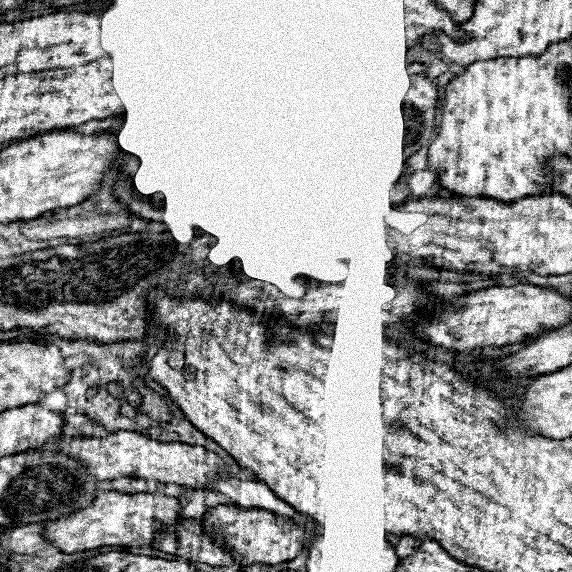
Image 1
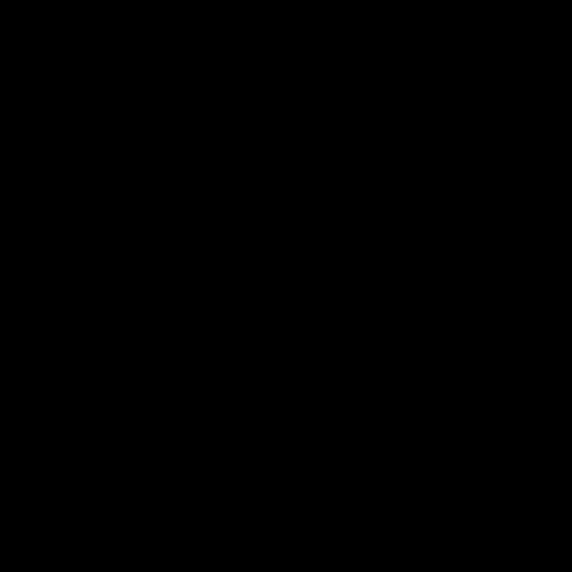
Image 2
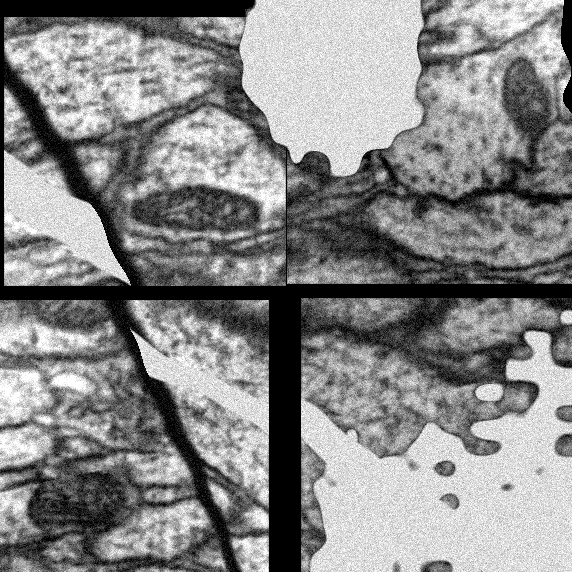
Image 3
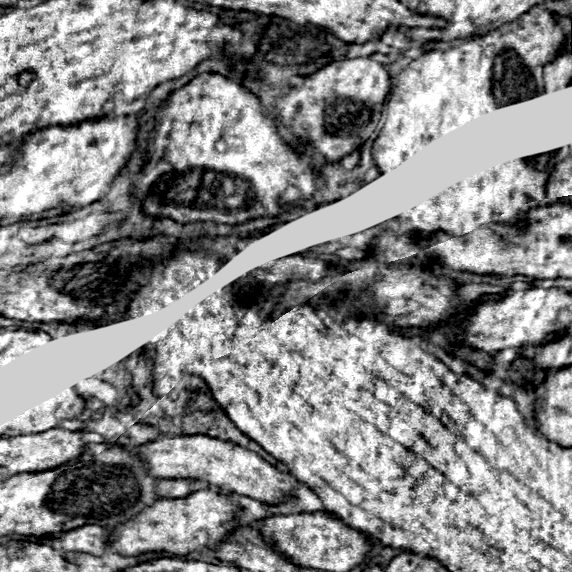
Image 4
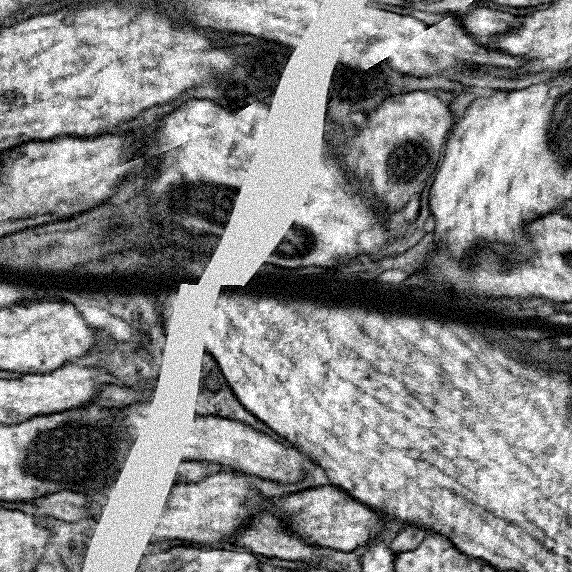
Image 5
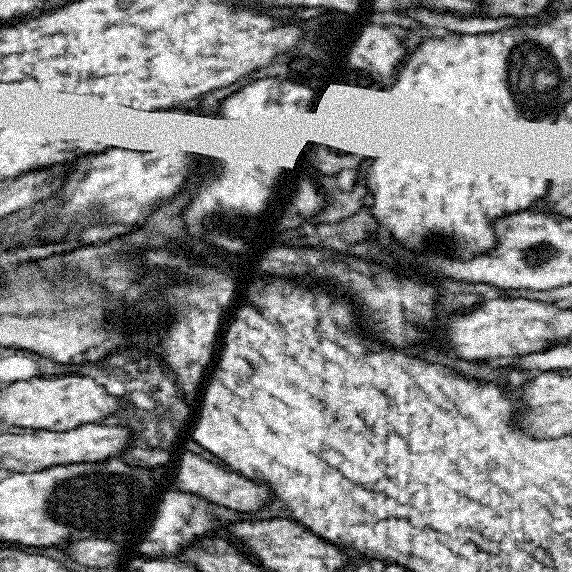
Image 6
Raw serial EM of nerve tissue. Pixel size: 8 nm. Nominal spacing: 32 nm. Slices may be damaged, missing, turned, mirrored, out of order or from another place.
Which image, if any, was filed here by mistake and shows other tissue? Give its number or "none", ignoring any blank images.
none

